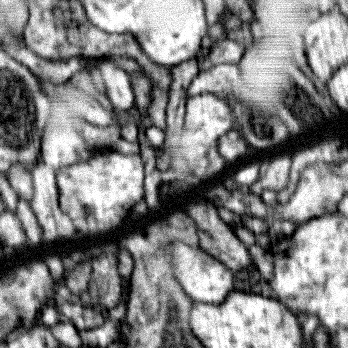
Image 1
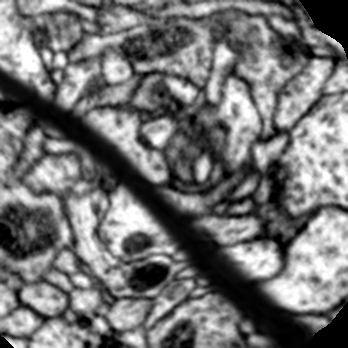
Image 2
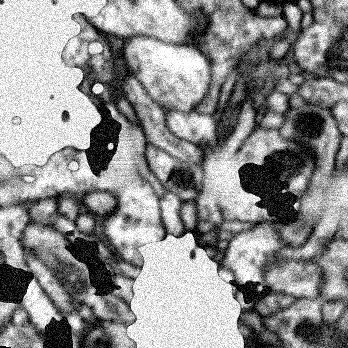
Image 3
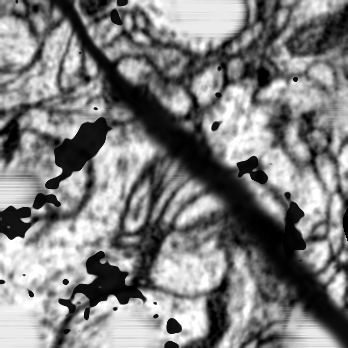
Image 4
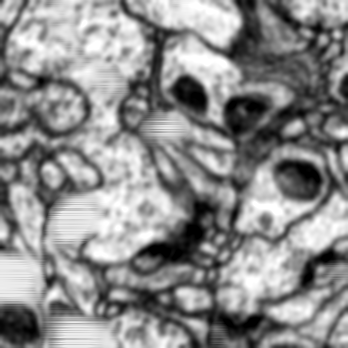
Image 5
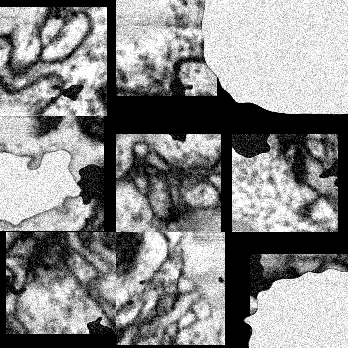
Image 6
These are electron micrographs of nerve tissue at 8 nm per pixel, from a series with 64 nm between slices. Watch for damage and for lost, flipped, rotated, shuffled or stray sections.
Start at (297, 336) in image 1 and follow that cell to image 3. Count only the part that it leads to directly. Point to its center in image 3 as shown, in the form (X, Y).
(116, 0)

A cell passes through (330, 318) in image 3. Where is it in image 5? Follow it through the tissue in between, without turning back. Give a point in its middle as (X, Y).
(317, 329)

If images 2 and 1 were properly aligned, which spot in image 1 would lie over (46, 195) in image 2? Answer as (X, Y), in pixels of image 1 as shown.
(39, 98)

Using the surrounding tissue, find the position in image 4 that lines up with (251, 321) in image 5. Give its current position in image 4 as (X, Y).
(262, 74)

